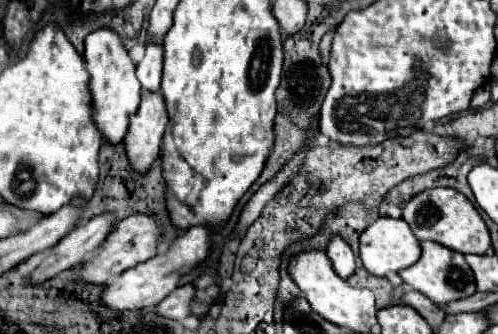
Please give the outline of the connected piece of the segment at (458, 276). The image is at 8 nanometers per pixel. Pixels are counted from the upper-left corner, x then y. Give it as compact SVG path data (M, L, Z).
M420 242L420 248L422 248L422 256L420 256L418 264L398 272L400 278L404 280L404 284L408 284L410 288L428 296L434 304L448 304L454 300L462 300L476 292L474 274L470 272L470 266L466 264L464 254L454 252L442 244L432 244L432 242Z

